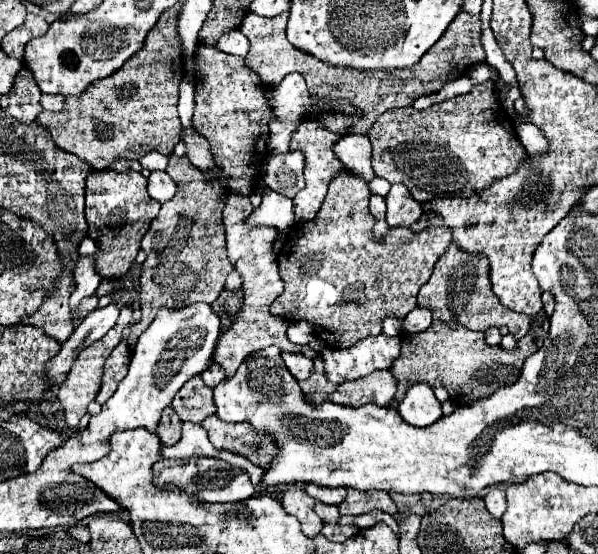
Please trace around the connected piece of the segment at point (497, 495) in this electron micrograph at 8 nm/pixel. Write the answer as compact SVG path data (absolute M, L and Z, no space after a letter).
M492 488L492 490L484 496L484 502L486 502L488 512L490 512L494 518L502 518L504 508L506 508L506 496L504 496L504 490Z

